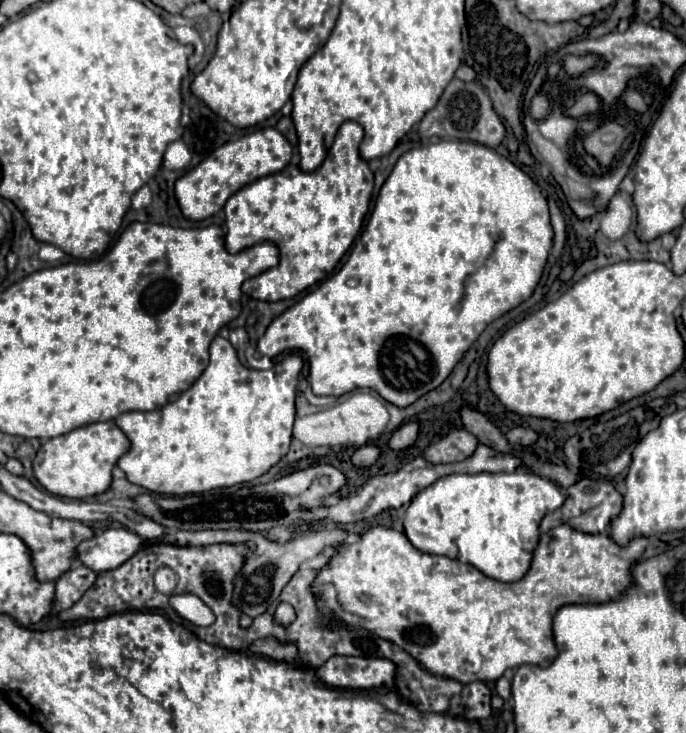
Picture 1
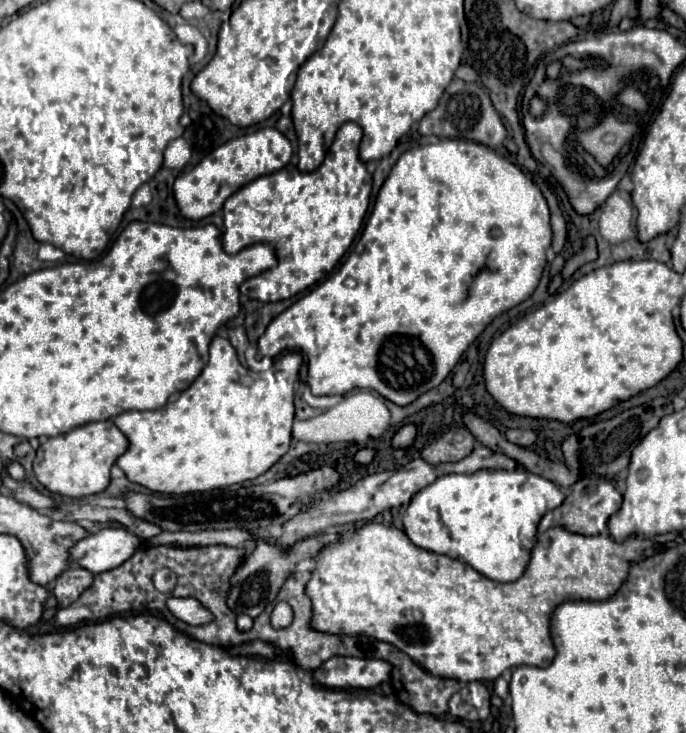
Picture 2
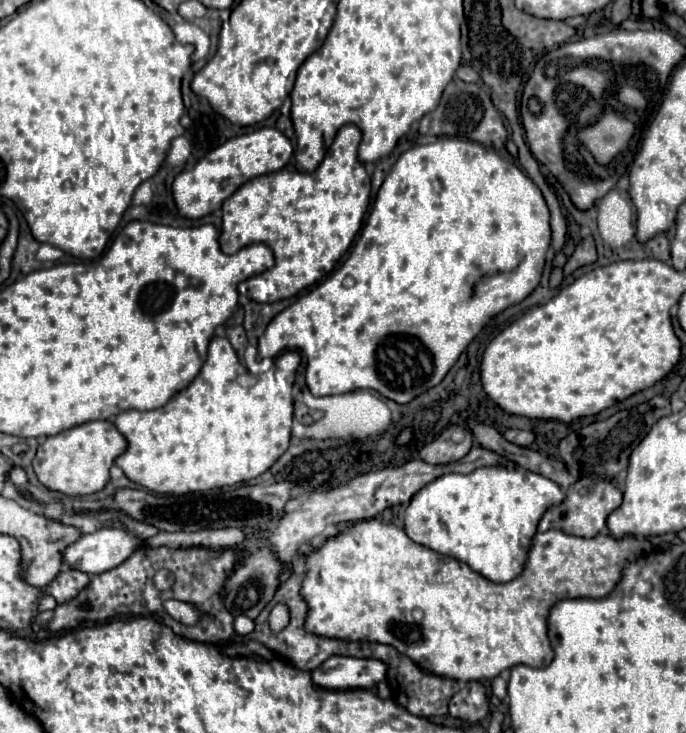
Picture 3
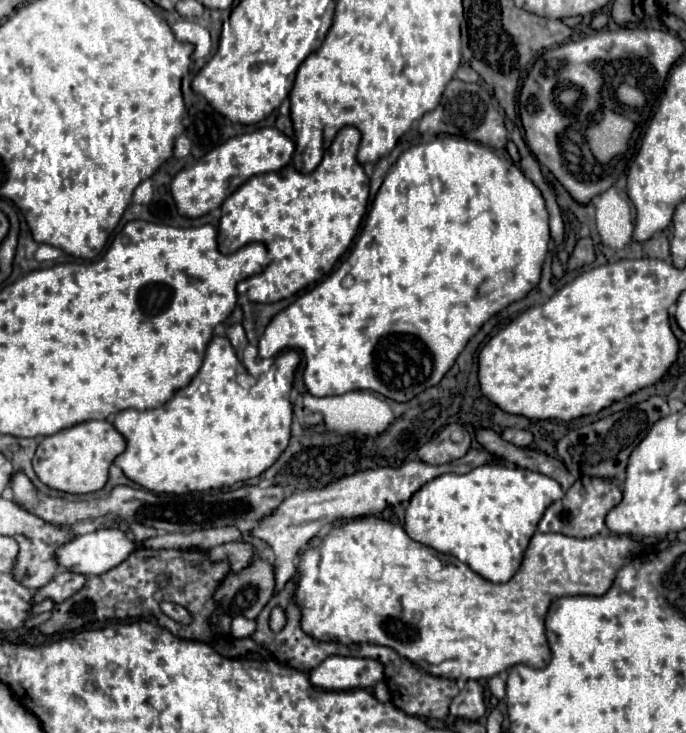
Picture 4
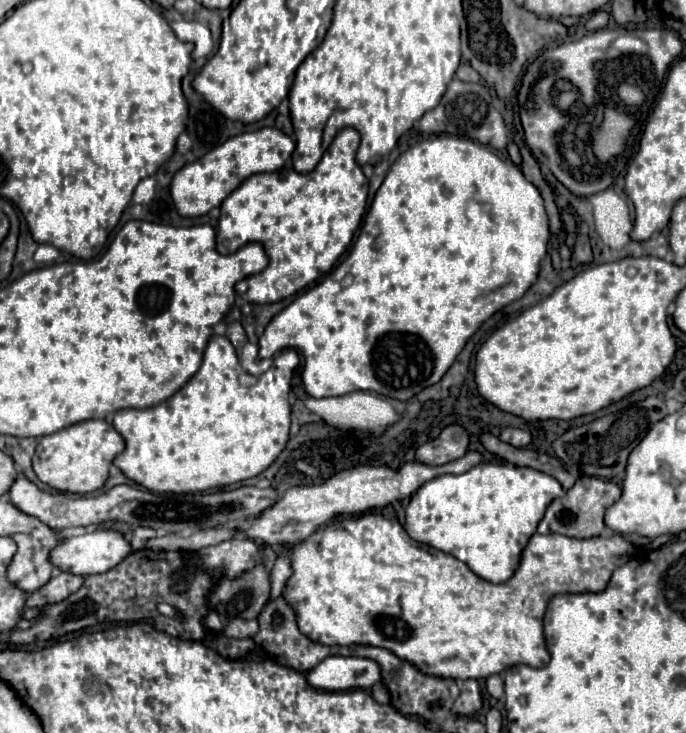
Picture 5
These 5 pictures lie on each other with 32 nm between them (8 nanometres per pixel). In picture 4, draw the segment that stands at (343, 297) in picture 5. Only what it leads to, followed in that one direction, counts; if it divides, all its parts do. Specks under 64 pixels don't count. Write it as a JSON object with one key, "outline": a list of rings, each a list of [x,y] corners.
{"outline":[[[448,134],[436,136],[432,142],[412,146],[398,158],[372,201],[362,228],[364,229],[359,233],[361,237],[355,241],[349,256],[325,280],[323,278],[312,290],[304,292],[288,308],[278,312],[266,326],[258,344],[262,358],[274,358],[282,348],[302,350],[302,354],[306,356],[304,384],[312,396],[338,396],[350,390],[374,390],[386,398],[406,402],[412,400],[416,394],[424,392],[426,388],[436,386],[452,368],[466,342],[480,330],[484,318],[488,320],[508,304],[522,300],[538,284],[542,262],[550,242],[544,198],[540,190],[522,174],[522,170],[490,147]]]}

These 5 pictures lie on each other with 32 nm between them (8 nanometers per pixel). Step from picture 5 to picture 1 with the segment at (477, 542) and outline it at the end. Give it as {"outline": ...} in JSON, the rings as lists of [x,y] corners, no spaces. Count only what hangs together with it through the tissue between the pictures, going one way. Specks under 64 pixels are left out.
{"outline":[[[528,470],[448,474],[416,494],[404,516],[404,532],[422,552],[460,560],[498,582],[516,582],[532,562],[540,520],[562,502],[564,494],[554,482]]]}

